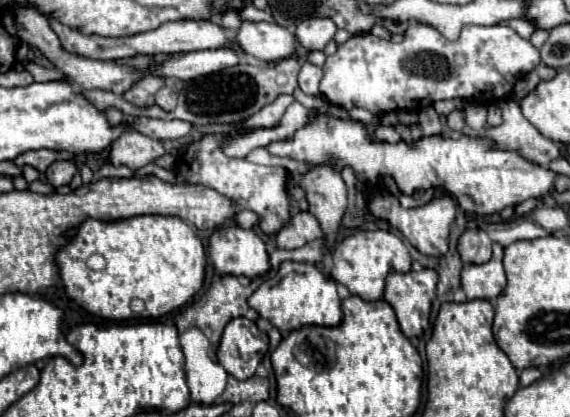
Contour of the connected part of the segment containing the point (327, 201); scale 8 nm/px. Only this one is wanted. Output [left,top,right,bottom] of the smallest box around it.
[289,165,347,247]

